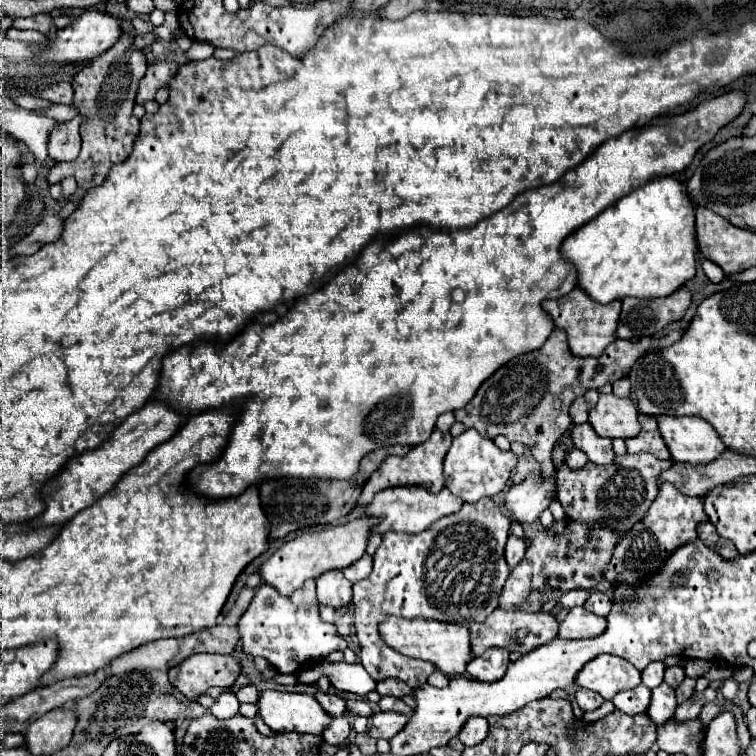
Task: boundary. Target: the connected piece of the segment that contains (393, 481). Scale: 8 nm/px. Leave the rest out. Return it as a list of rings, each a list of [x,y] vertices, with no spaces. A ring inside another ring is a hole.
[[[433,430],[429,440],[413,446],[405,456],[389,456],[387,488],[393,486],[423,486],[437,494],[443,484],[443,458],[451,446],[451,434]]]

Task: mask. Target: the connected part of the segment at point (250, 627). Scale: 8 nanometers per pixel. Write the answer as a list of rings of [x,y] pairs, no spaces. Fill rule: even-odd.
[[[307,580],[291,596],[281,596],[275,588],[261,584],[237,628],[243,652],[265,658],[279,674],[295,674],[305,662],[323,660],[331,652],[347,648],[347,640],[337,632],[337,626],[323,622],[319,616],[315,580]]]

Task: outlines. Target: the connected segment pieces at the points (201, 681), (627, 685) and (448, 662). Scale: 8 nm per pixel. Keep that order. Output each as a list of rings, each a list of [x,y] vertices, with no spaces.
[[[193,654],[179,666],[169,668],[169,682],[193,702],[211,686],[233,686],[239,672],[241,666],[233,656]]]
[[[601,654],[581,668],[575,682],[581,688],[599,692],[605,700],[611,700],[617,692],[639,686],[641,672],[621,656]]]
[[[383,616],[383,620],[379,622],[379,634],[397,652],[411,658],[427,660],[447,676],[463,674],[467,662],[473,658],[471,648],[469,648],[469,630],[467,626],[461,626],[461,624],[449,624],[449,622],[439,622],[439,620],[435,622],[435,620],[425,620],[425,618],[407,620],[401,616]]]

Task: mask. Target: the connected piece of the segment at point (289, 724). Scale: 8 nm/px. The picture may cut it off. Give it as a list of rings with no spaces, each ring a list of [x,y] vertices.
[[[277,690],[259,692],[257,700],[263,722],[275,732],[321,734],[331,718],[311,694],[291,694]]]

